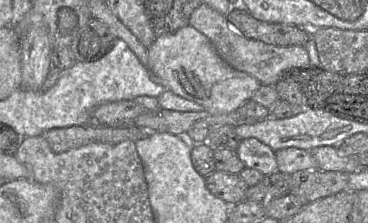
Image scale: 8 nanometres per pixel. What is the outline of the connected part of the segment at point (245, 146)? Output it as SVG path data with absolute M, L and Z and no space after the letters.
M255 138L241 140L236 149L236 153L245 167L256 169L264 176L278 172L275 151Z

